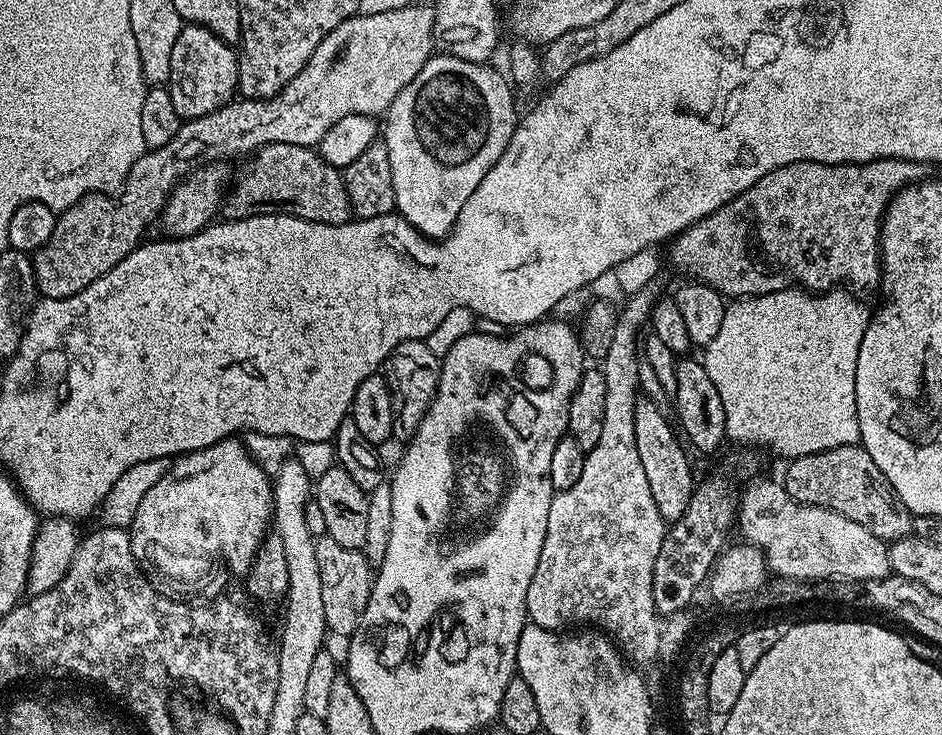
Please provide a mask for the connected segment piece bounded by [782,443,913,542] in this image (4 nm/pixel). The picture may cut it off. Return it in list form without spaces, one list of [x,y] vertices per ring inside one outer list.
[[[859,443],[831,448],[825,452],[806,454],[787,465],[782,483],[786,494],[800,504],[813,504],[826,510],[834,510],[858,526],[866,526],[870,534],[879,540],[891,542],[903,536],[913,535],[912,512],[902,498],[886,482],[886,474],[878,470],[874,458]]]

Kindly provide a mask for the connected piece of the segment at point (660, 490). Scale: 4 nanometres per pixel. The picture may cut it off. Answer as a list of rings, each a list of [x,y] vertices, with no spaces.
[[[645,398],[637,399],[634,406],[634,440],[638,442],[638,458],[642,458],[642,470],[646,473],[650,494],[654,494],[658,514],[662,514],[666,522],[671,522],[686,514],[686,506],[690,506],[694,479],[692,480],[692,464],[684,453],[685,445],[673,423],[671,426],[666,417],[666,412],[654,402]]]

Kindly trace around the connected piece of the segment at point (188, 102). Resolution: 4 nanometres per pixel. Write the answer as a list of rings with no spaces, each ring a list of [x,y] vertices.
[[[185,23],[181,27],[170,54],[170,78],[166,85],[170,99],[174,101],[174,110],[181,121],[205,116],[233,103],[234,93],[237,91],[237,59],[233,45],[215,36],[203,24]]]

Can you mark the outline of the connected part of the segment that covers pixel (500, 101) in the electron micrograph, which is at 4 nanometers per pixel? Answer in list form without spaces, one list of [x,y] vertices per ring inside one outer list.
[[[434,54],[383,117],[382,142],[390,154],[396,212],[430,240],[439,242],[451,232],[466,198],[502,158],[516,129],[513,85],[492,66]]]

